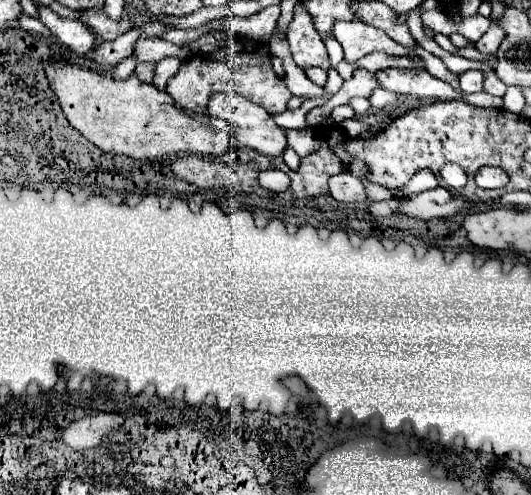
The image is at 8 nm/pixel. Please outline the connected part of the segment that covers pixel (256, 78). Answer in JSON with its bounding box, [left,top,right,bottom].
[166,40,292,114]

